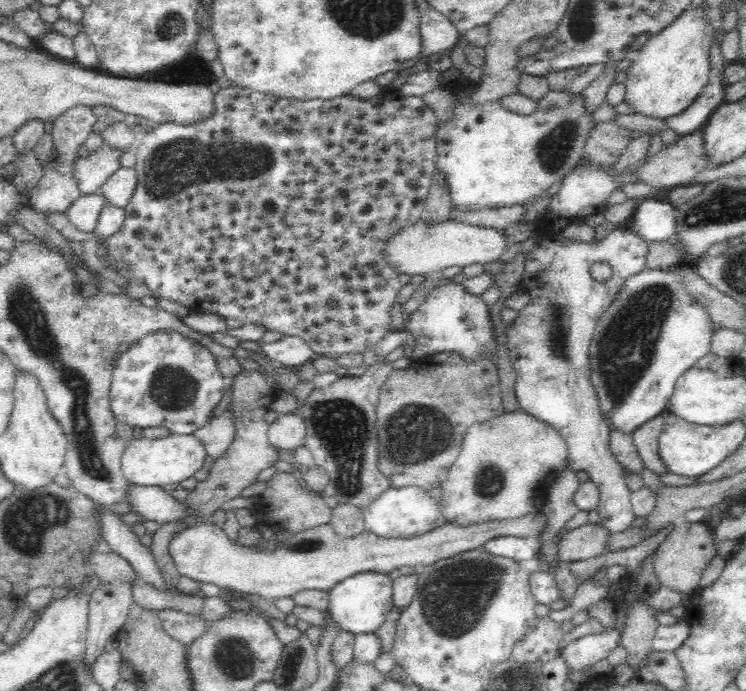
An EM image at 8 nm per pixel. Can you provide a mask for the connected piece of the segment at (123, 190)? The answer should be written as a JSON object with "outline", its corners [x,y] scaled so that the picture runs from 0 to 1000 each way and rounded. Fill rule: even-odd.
{"outline":[[[161,243],[127,279],[142,285],[145,294],[165,301],[180,278],[182,262],[180,243]]]}

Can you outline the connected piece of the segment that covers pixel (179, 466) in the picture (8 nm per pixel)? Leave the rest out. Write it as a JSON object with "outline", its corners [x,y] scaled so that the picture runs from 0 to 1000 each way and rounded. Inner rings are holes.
{"outline":[[[239,628],[220,634],[184,634],[177,635],[162,660],[165,687],[173,700],[182,703],[213,703],[227,708],[239,703],[244,695],[255,692],[264,680],[272,676],[277,654],[275,645],[257,628]]]}

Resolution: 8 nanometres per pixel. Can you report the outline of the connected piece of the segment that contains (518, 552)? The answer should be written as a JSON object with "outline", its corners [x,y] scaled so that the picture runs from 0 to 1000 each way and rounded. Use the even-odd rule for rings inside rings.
{"outline":[[[668,776],[646,787],[643,796],[697,815],[718,808],[723,784],[716,777]]]}

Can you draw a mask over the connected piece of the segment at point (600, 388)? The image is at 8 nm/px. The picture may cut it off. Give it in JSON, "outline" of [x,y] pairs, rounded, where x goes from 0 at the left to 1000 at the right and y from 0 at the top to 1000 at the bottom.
{"outline":[[[865,388],[855,394],[855,397],[843,399],[832,415],[834,417],[831,417],[826,433],[818,438],[818,443],[811,449],[811,453],[807,454],[799,469],[794,495],[790,501],[791,538],[794,556],[802,572],[802,582],[804,586],[804,595],[807,595],[807,602],[815,608],[815,612],[818,616],[823,618],[823,621],[828,621],[828,624],[845,630],[849,622],[861,616],[867,608],[875,606],[881,599],[895,595],[895,585],[902,572],[905,553],[922,535],[922,533],[928,533],[941,515],[946,515],[946,512],[953,508],[956,466],[953,465],[952,456],[946,453],[946,446],[941,444],[936,436],[924,428],[921,418],[917,415],[917,410],[914,410],[912,401],[909,401],[909,398],[901,391],[890,392],[885,389],[874,391]]]}

